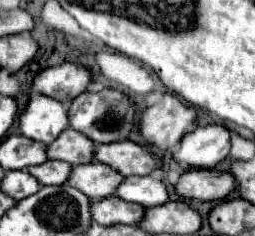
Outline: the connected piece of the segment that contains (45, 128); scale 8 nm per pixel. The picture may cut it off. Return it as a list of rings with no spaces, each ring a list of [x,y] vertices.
[[[31,97],[23,113],[19,115],[19,131],[27,135],[27,139],[39,143],[53,143],[57,135],[67,127],[67,111],[65,107],[51,97]]]

